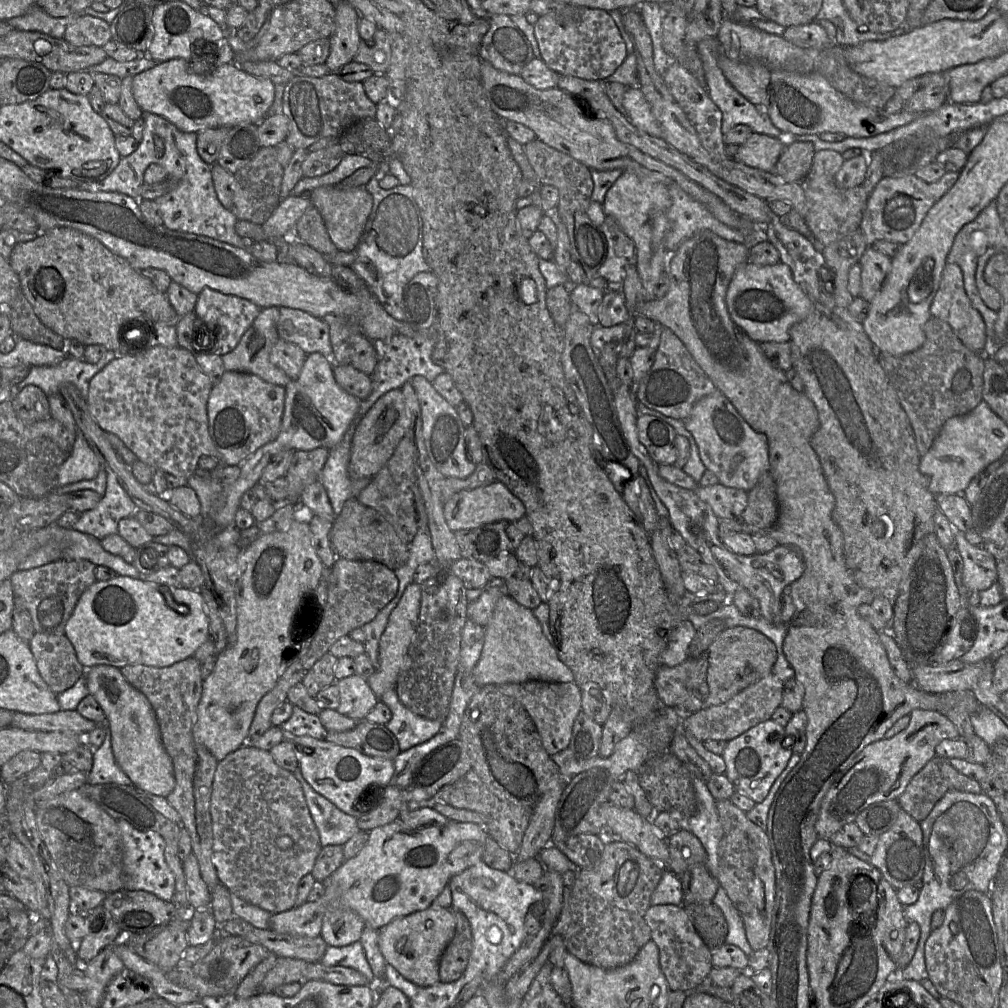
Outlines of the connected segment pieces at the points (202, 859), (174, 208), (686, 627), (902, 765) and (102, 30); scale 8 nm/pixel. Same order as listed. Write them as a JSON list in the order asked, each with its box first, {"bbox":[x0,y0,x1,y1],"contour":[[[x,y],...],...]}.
[{"bbox":[120,656,221,889],"contour":[[[192,656],[167,667],[127,665],[120,671],[126,681],[148,699],[154,710],[163,746],[174,768],[175,788],[166,800],[178,812],[182,828],[190,834],[192,853],[197,858],[201,877],[210,889],[221,883],[212,863],[213,825],[210,813],[212,784],[219,761],[207,748],[196,743],[192,734],[202,696],[200,663]]]},{"bbox":[78,111,257,249],"contour":[[[143,111],[141,118],[144,121],[144,130],[138,148],[130,155],[122,157],[117,167],[106,178],[98,182],[79,183],[80,187],[78,189],[119,192],[139,200],[140,187],[144,184],[143,177],[146,168],[153,163],[159,164],[167,171],[170,180],[174,180],[174,188],[167,194],[154,200],[159,207],[163,219],[163,225],[165,227],[180,232],[207,236],[242,249],[246,249],[248,243],[257,242],[244,239],[236,233],[235,224],[238,219],[230,209],[225,208],[221,204],[217,197],[213,185],[211,165],[205,163],[197,151],[197,133],[182,132],[164,117],[151,112]]]},{"bbox":[660,620,696,667],"contour":[[[684,620],[669,633],[666,648],[660,656],[662,665],[673,667],[688,659],[689,647],[696,635],[696,628],[689,620]]]},{"bbox":[815,709,959,840],"contour":[[[915,709],[909,716],[910,722],[907,728],[891,739],[882,739],[866,746],[848,765],[839,782],[827,792],[821,803],[819,816],[815,824],[820,839],[829,840],[844,825],[854,822],[857,815],[867,807],[882,801],[897,800],[913,776],[936,756],[936,746],[942,740],[959,738],[955,725],[939,712]]]},{"bbox":[64,15,111,47],"contour":[[[85,15],[70,23],[64,40],[76,46],[103,47],[111,39],[109,23],[105,20]]]}]

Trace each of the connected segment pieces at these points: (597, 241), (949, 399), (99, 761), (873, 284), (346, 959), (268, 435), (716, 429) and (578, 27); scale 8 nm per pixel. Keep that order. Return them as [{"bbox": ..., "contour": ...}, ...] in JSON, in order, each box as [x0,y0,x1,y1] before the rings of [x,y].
[{"bbox":[523,138,620,292],"contour":[[[537,138],[523,145],[523,150],[535,172],[537,182],[540,185],[553,186],[558,190],[559,201],[552,214],[559,217],[565,225],[570,240],[571,256],[582,268],[587,284],[604,292],[610,288],[620,287],[610,285],[607,280],[598,275],[598,270],[608,256],[609,243],[601,226],[593,223],[587,216],[587,209],[592,201],[591,195],[594,187],[590,169],[571,156],[546,145]]]},{"bbox":[876,318,984,456],"contour":[[[930,318],[923,331],[925,341],[913,352],[894,356],[876,350],[878,362],[909,419],[921,456],[949,418],[970,412],[982,401],[984,371],[982,353],[964,346],[948,323]]]},{"bbox":[88,726,135,786],"contour":[[[105,726],[106,737],[102,745],[93,749],[93,766],[88,773],[89,784],[116,783],[120,785],[135,786],[130,778],[118,766],[111,744],[111,732]]]},{"bbox":[859,245,891,302],"contour":[[[871,245],[865,249],[859,260],[861,267],[860,298],[870,302],[880,289],[891,268],[891,263],[891,257],[877,251]]]},{"bbox":[320,941,375,984],"contour":[[[359,941],[342,947],[328,945],[320,962],[326,966],[354,968],[365,975],[369,984],[375,981],[372,968],[367,961],[363,946]]]},{"bbox":[207,370,284,466],"contour":[[[226,370],[220,381],[213,385],[207,403],[209,434],[221,454],[223,464],[240,466],[258,448],[274,441],[281,429],[284,404],[284,386],[266,382],[254,374]]]},{"bbox":[683,391,770,492],"contour":[[[720,391],[698,400],[683,422],[685,428],[692,434],[697,443],[699,455],[704,466],[718,478],[721,485],[748,492],[756,485],[764,473],[770,471],[766,435],[754,431],[738,413],[729,399]]]},{"bbox":[534,9,628,81],"contour":[[[582,9],[577,23],[560,23],[550,15],[538,17],[534,34],[546,66],[560,76],[588,81],[606,81],[628,56],[627,48],[610,13],[600,9]]]}]

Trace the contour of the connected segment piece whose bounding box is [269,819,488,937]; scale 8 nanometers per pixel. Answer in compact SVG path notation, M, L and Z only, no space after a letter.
M399 819L369 831L369 839L362 850L342 865L326 880L325 893L315 902L306 902L290 910L272 914L269 929L303 937L317 937L321 934L324 914L328 910L347 908L357 913L365 924L380 930L392 920L429 908L443 891L449 880L482 860L488 833L475 823L449 821L444 826L407 828Z

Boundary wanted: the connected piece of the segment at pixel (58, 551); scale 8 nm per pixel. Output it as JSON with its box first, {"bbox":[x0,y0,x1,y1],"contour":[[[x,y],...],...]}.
{"bbox":[17,523,141,578],"contour":[[[54,523],[45,528],[49,528],[49,542],[29,554],[19,565],[17,570],[28,570],[43,566],[58,560],[88,560],[96,566],[107,566],[113,569],[118,575],[132,578],[141,578],[140,572],[130,563],[127,563],[120,555],[114,555],[106,551],[100,540],[92,535],[67,529]]]}

